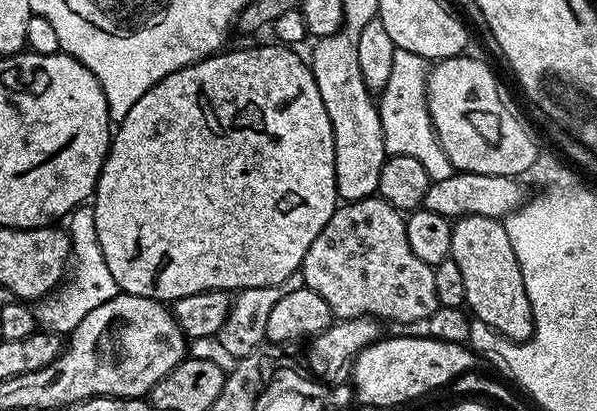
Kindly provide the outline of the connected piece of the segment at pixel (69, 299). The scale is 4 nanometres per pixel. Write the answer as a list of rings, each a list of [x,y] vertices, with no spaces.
[[[85,204],[76,207],[68,220],[69,238],[72,244],[72,260],[67,279],[47,298],[35,301],[32,306],[37,325],[47,333],[67,336],[94,310],[120,292],[110,268],[98,244],[97,224],[94,220],[94,206]]]

